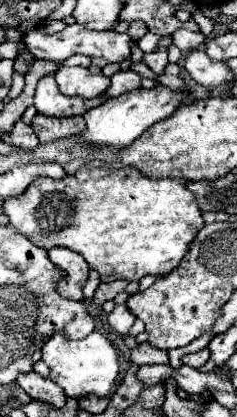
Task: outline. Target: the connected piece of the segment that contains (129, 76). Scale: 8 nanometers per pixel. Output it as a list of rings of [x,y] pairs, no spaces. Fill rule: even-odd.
[[[126,69],[126,71],[120,71],[120,73],[116,73],[116,75],[112,75],[112,83],[110,83],[110,87],[106,89],[106,93],[104,93],[104,97],[106,99],[114,99],[114,97],[118,97],[118,95],[122,95],[122,93],[126,93],[126,91],[132,91],[132,89],[138,89],[140,87],[140,75],[138,73],[134,73],[132,69]]]

